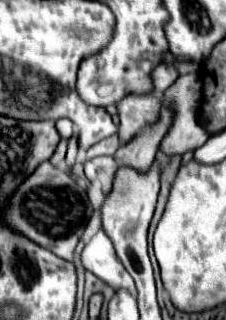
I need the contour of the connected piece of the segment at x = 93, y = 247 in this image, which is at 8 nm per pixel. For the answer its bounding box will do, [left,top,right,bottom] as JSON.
[82,231,136,293]

